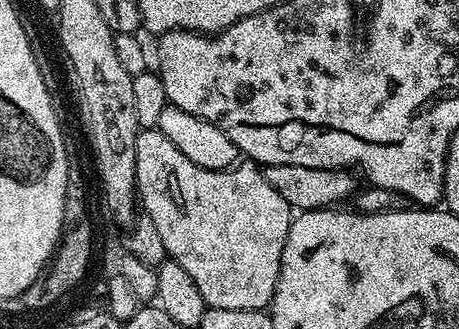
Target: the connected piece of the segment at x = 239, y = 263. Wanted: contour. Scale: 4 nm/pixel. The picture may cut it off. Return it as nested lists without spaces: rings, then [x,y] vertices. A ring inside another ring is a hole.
[[[142,128],[136,140],[136,180],[141,209],[143,206],[145,217],[156,224],[167,259],[180,264],[192,276],[209,309],[265,311],[269,307],[280,276],[280,260],[284,240],[288,240],[292,211],[284,196],[264,180],[262,170],[253,161],[243,161],[227,170],[210,171],[188,160],[157,128]]]

